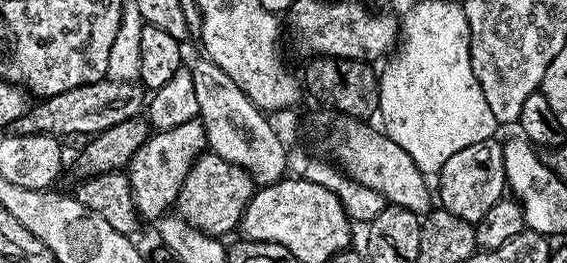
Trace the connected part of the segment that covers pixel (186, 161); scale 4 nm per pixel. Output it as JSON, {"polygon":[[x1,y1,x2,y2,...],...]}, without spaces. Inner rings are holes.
{"polygon":[[199,120,178,124,178,128,149,133,142,148,138,148,126,167,128,183,132,186,132,204,141,219,159,219,167,211,164,210,167,206,177,205,182,184,197,158,205,153,207,144,204,124]]}

